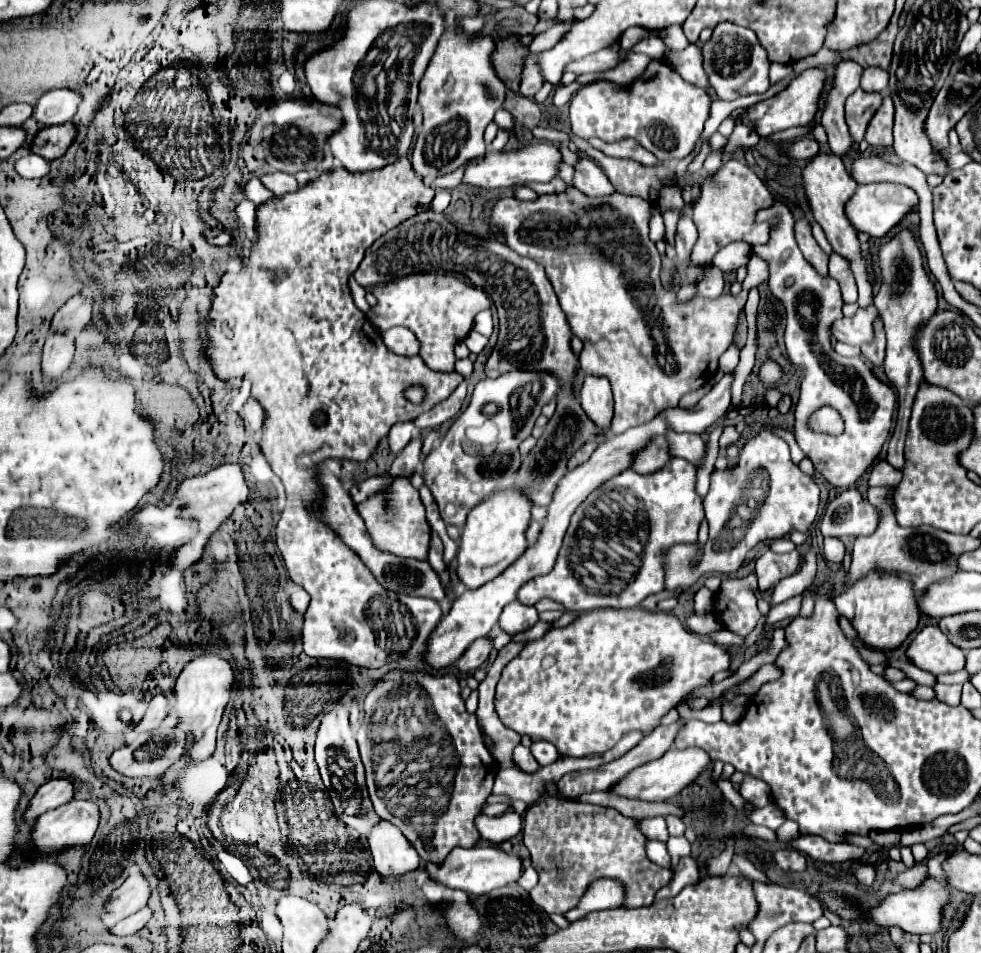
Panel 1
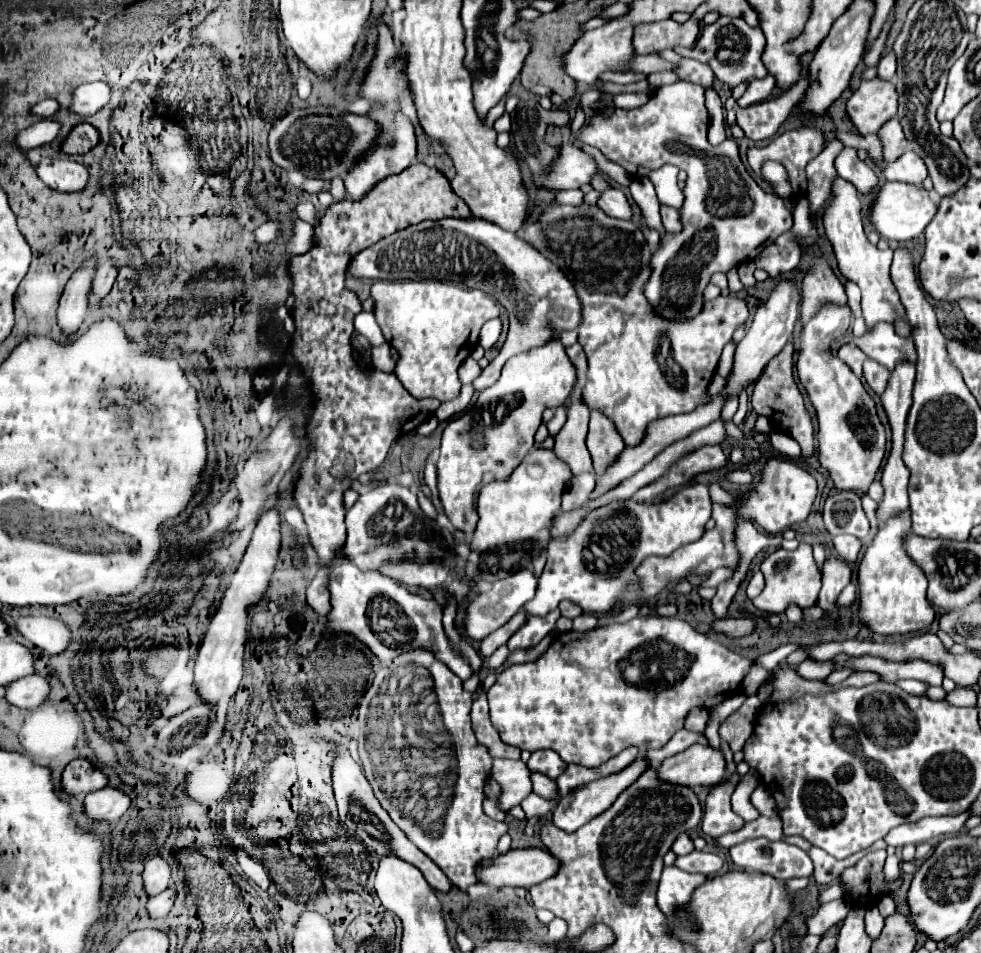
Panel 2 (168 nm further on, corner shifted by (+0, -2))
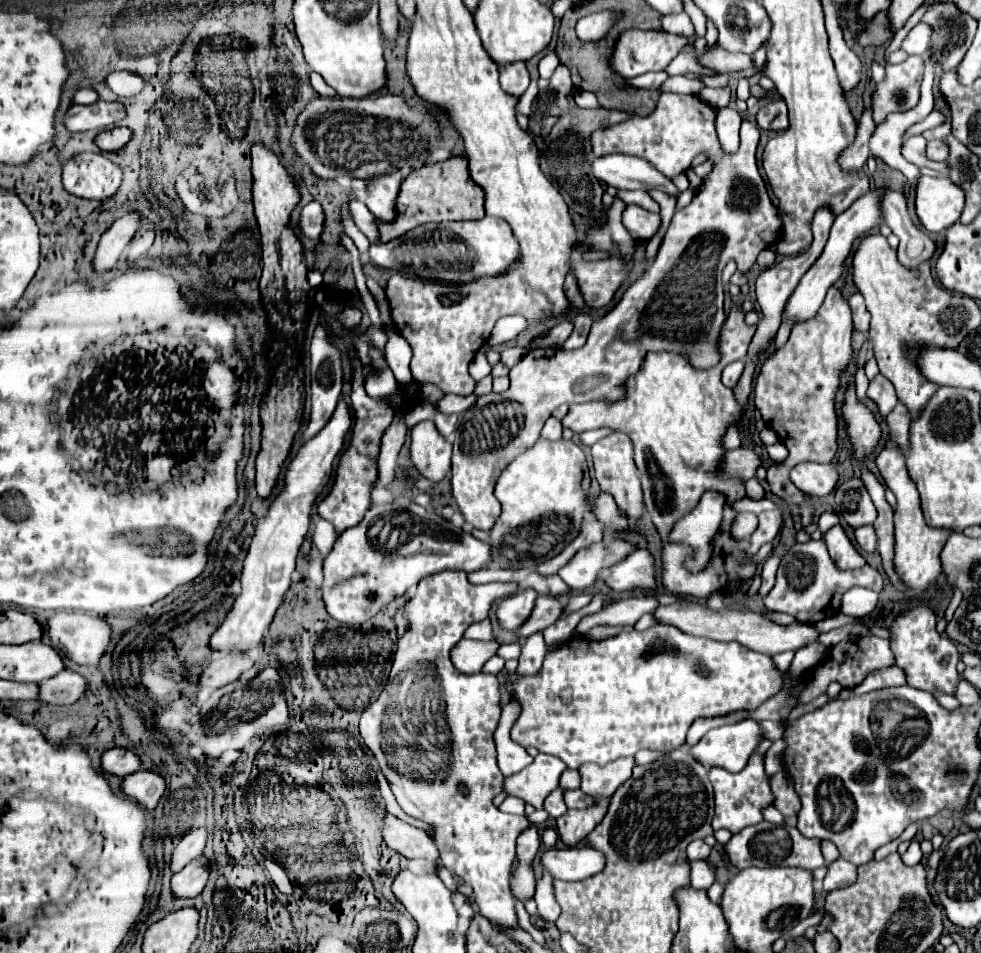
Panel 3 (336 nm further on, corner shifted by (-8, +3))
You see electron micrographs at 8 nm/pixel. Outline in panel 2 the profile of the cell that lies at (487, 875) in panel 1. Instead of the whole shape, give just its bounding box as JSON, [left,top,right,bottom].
[480,848,560,886]

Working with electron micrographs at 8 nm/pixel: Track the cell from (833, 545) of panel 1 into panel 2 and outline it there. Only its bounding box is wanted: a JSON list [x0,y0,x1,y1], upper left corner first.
[834,536,862,562]

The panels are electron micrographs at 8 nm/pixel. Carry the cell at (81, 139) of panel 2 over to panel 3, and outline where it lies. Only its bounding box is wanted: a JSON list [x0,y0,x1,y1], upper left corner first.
[94,127,130,151]

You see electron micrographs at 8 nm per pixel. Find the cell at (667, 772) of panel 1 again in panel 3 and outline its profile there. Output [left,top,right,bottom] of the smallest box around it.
[690,721,760,773]

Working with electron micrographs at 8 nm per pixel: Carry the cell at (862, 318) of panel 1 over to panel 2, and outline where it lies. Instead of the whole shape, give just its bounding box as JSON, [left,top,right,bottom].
[854,324,918,372]

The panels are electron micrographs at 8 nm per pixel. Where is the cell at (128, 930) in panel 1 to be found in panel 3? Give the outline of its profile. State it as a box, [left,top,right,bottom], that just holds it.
[170,857,208,899]

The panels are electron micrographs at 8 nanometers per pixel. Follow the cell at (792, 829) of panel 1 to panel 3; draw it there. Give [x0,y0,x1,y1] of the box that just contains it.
[822,841,840,865]

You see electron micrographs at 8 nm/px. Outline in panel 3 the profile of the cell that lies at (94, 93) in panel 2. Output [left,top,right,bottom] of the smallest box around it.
[106,71,144,97]

